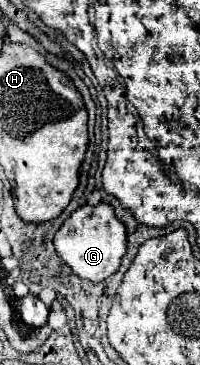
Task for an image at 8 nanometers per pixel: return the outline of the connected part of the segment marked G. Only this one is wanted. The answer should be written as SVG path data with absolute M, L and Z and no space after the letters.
M105 202L91 206L79 206L57 230L53 238L55 250L61 260L73 270L75 276L89 282L105 282L111 274L117 272L123 254L127 252L127 232L125 226L117 220L113 208Z

